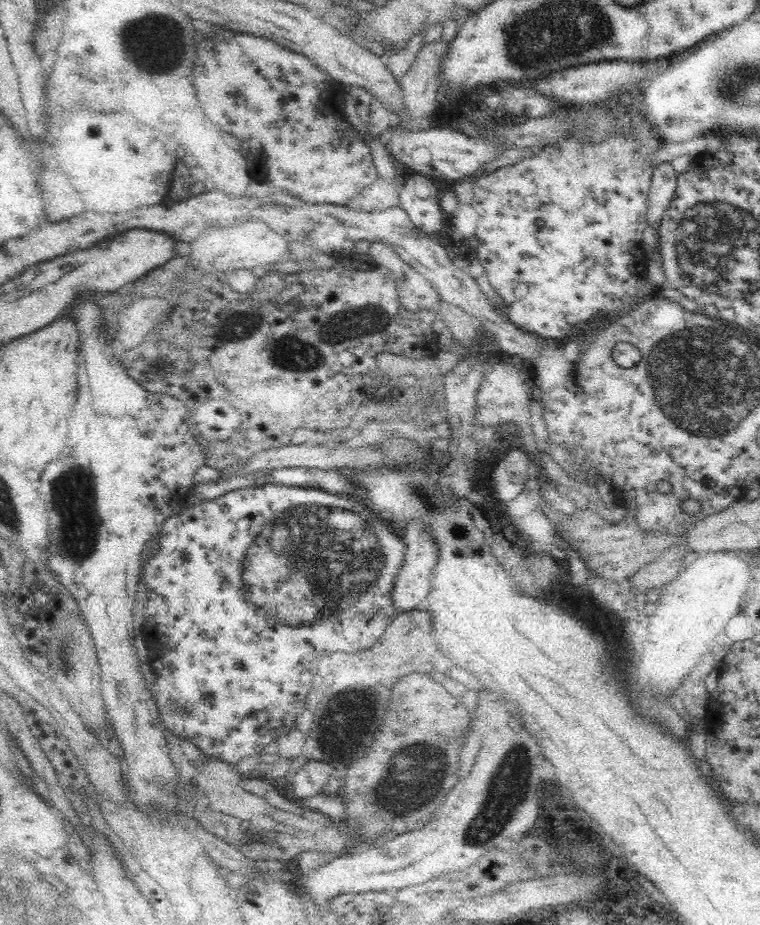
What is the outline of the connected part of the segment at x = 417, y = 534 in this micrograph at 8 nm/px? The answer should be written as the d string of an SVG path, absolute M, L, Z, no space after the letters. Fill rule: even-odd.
M412 520L412 524L406 524L403 536L403 540L405 540L404 562L400 566L400 572L395 576L392 589L392 604L398 613L408 612L414 608L425 608L427 604L427 596L430 592L429 582L438 562L438 554L434 539L424 528L425 526L420 524L419 520L418 524L414 524L414 520Z

